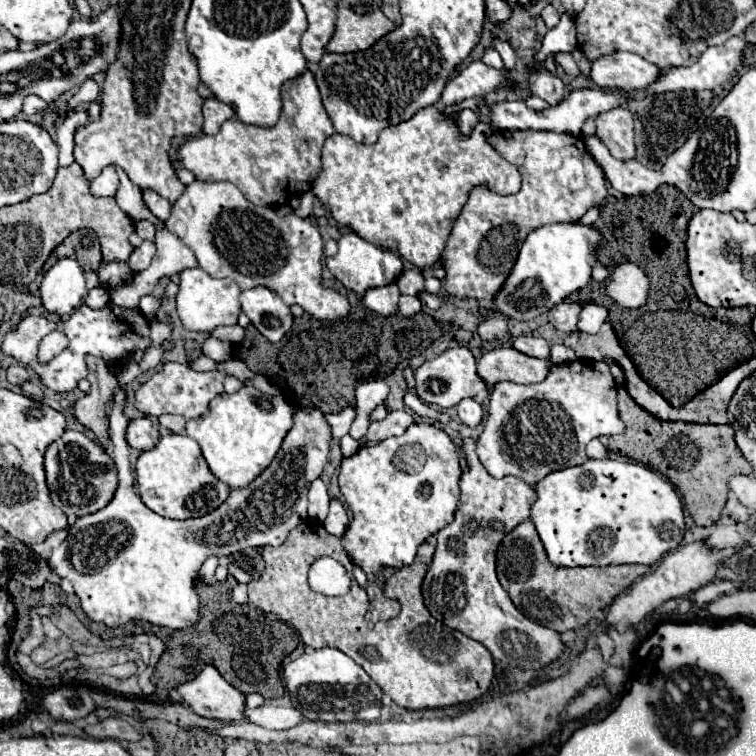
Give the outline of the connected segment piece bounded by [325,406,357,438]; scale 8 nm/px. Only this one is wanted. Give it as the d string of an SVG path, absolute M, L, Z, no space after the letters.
M347 406L347 408L343 408L337 414L327 414L325 418L327 418L327 422L333 428L333 438L345 436L349 432L349 426L355 420L355 416L357 416L357 408L355 406Z

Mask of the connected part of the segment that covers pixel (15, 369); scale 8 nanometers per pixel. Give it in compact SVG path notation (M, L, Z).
M15 364L15 366L9 366L9 368L7 368L7 380L9 380L13 386L23 386L23 384L29 380L29 374L27 374L25 366Z

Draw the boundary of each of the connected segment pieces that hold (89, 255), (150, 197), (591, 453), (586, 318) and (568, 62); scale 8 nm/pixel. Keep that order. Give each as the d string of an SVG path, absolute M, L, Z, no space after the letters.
M75 230L53 252L57 258L75 258L83 270L97 270L101 264L101 244L93 230Z
M143 190L143 202L145 202L145 206L151 210L151 214L157 216L159 220L169 218L171 204L169 204L165 198L161 198L155 190Z
M593 438L593 440L587 444L587 456L589 456L589 458L605 458L605 456L607 456L605 444L603 444L599 438Z
M589 302L589 304L583 306L581 312L579 312L577 328L579 328L581 332L595 334L595 332L601 328L601 324L607 320L607 314L609 314L607 308L603 308L603 306L595 304L595 302Z
M555 54L555 60L557 60L557 64L559 64L567 74L571 74L571 76L579 76L579 74L581 74L579 68L577 68L577 64L575 64L575 60L571 58L571 54Z

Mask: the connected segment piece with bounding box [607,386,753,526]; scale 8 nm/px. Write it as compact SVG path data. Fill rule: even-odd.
M619 386L619 414L627 430L619 436L609 436L609 452L633 458L651 470L661 472L681 492L683 502L699 526L711 526L723 512L727 502L727 482L735 474L751 474L751 464L743 458L733 440L729 424L693 424L693 422L667 422L659 420L641 408L629 392Z

